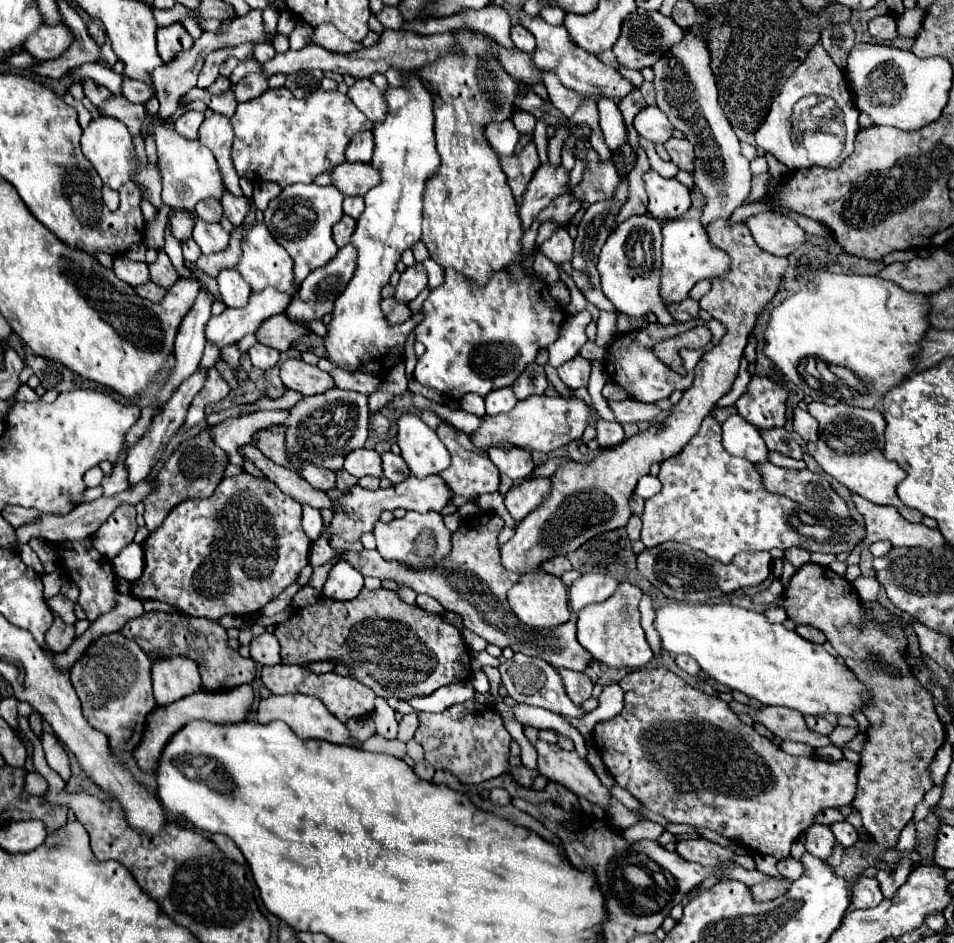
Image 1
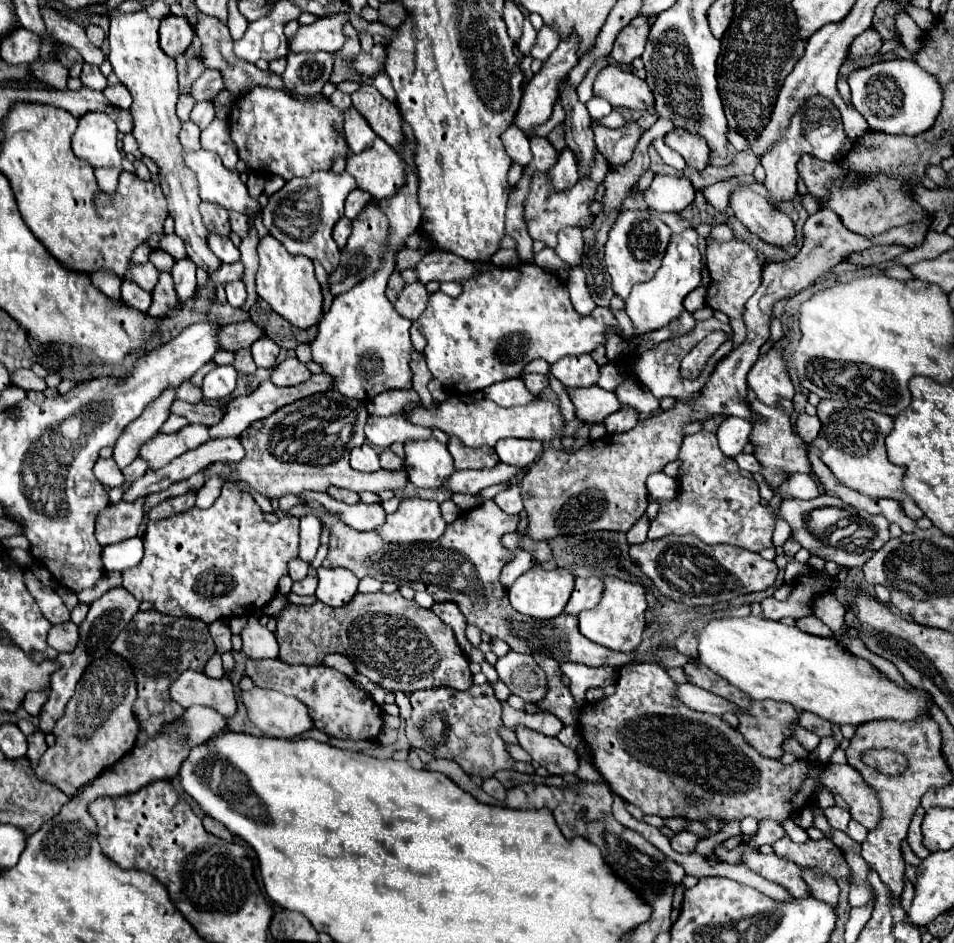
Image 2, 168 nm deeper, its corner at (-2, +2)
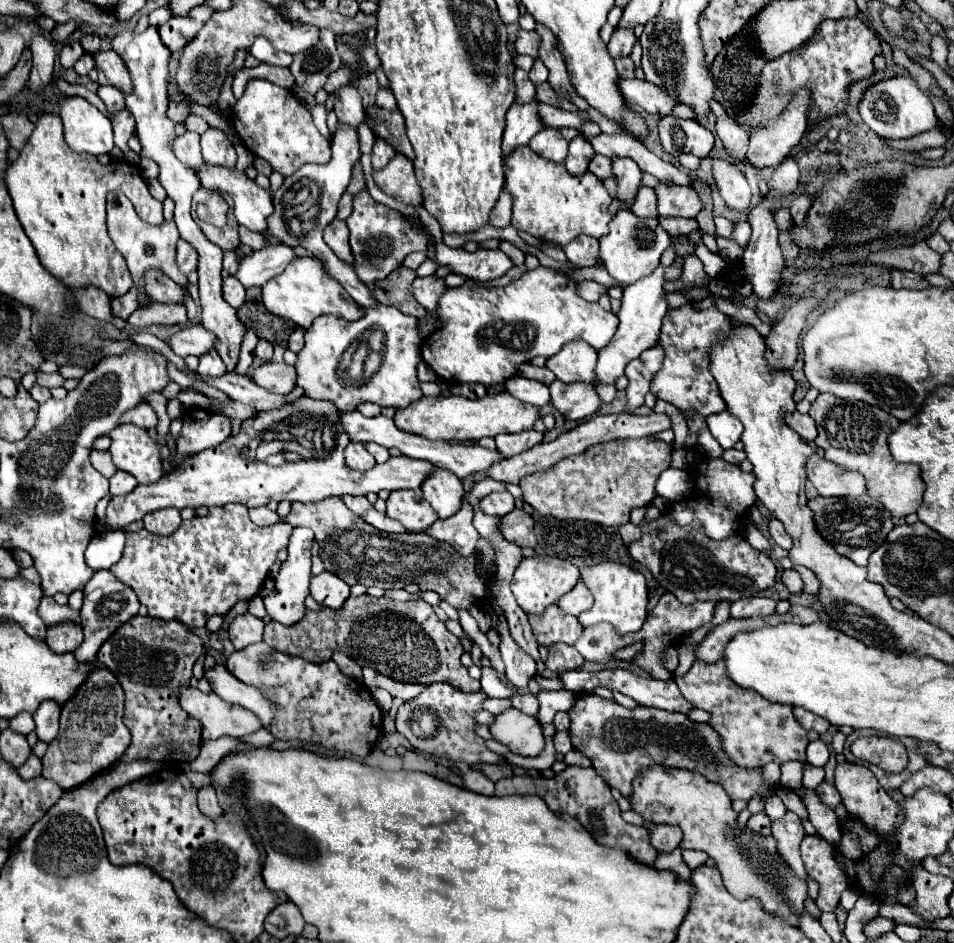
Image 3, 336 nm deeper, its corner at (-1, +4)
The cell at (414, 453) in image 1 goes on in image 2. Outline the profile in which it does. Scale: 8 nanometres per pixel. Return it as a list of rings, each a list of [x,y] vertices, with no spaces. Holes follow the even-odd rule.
[[[427,438],[423,442],[413,440],[405,444],[405,470],[409,474],[409,482],[413,482],[419,488],[441,488],[443,480],[455,472],[453,458],[445,444],[441,444],[437,438]]]

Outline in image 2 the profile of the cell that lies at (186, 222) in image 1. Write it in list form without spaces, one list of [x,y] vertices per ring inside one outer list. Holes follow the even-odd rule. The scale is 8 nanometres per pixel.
[[[107,8],[107,16],[111,20],[109,60],[113,64],[113,72],[133,94],[133,136],[139,142],[139,150],[161,168],[159,178],[163,194],[167,198],[167,212],[175,220],[175,234],[185,240],[187,256],[197,266],[207,266],[211,274],[213,270],[217,270],[217,266],[221,266],[221,260],[209,250],[209,246],[205,246],[207,228],[203,226],[201,214],[197,210],[201,202],[197,194],[197,178],[193,178],[193,172],[189,172],[189,168],[185,168],[185,164],[181,162],[181,144],[177,138],[181,122],[175,114],[175,104],[179,98],[177,68],[175,60],[159,48],[159,20],[147,16],[145,10],[127,14],[117,8]]]

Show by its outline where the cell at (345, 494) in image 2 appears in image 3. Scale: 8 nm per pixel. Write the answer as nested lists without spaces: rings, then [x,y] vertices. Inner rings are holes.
[[[342,496],[342,500],[344,500],[344,504],[354,512],[354,514],[358,514],[358,516],[362,516],[366,510],[370,510],[372,508],[372,504],[364,498],[364,496]]]

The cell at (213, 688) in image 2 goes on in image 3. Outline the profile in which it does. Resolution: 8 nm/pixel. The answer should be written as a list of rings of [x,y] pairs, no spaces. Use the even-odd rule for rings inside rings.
[[[182,688],[182,708],[202,722],[202,740],[216,740],[222,736],[242,738],[262,728],[262,722],[250,710],[224,702],[220,696],[204,694],[198,688]]]

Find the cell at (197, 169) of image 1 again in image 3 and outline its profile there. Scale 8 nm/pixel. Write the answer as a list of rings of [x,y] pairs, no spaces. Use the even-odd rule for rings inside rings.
[[[202,164],[196,172],[206,190],[226,190],[236,204],[236,220],[252,232],[266,232],[266,218],[274,212],[270,190],[262,190],[242,172]]]

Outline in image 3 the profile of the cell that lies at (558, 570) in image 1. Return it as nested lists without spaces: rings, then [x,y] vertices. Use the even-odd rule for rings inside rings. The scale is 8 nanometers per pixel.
[[[514,508],[510,514],[502,516],[500,530],[508,542],[514,542],[518,546],[536,546],[536,534],[532,530],[532,518],[524,510]]]

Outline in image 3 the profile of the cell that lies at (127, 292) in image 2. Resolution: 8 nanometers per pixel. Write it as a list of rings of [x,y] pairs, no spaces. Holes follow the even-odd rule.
[[[132,288],[132,290],[126,292],[124,296],[112,298],[110,308],[112,308],[112,316],[126,320],[126,318],[128,318],[128,316],[138,308],[138,296],[136,296],[136,290]]]

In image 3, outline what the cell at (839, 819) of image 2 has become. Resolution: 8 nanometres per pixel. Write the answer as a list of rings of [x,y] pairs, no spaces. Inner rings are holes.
[[[826,780],[816,788],[816,792],[820,794],[822,802],[824,802],[826,806],[830,806],[830,808],[834,808],[834,806],[838,806],[838,804],[842,802],[842,800],[840,800],[840,794],[838,794],[838,790],[836,790],[836,786],[830,784],[830,782],[826,782]]]

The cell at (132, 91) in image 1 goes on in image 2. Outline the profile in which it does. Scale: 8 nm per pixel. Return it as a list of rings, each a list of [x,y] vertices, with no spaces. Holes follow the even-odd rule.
[[[123,84],[107,86],[103,94],[105,94],[105,96],[109,98],[109,102],[113,102],[113,106],[117,106],[117,108],[129,108],[129,106],[131,106],[131,102],[133,102],[131,92],[129,92]]]

